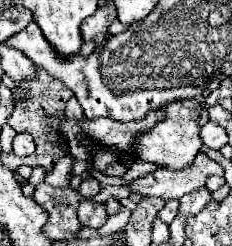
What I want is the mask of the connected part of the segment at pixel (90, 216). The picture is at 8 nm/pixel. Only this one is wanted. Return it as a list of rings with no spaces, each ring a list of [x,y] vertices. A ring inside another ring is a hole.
[[[83,200],[79,204],[79,210],[77,210],[77,218],[81,220],[81,226],[87,226],[87,228],[101,228],[107,220],[107,212],[105,212],[105,206],[103,204],[97,204],[97,202],[91,202],[91,200]]]

